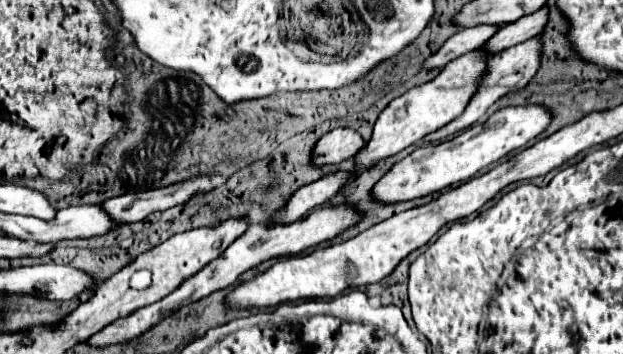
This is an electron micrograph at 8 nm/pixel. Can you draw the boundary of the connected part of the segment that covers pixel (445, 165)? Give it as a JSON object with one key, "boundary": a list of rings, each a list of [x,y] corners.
{"boundary":[[[507,106],[497,110],[493,116],[487,118],[485,124],[475,124],[461,134],[457,134],[451,140],[429,144],[423,148],[417,148],[407,158],[397,162],[373,188],[373,198],[381,202],[401,202],[401,200],[413,200],[419,196],[427,196],[433,192],[439,192],[451,184],[465,182],[473,174],[477,174],[481,168],[501,160],[509,152],[523,148],[529,140],[539,136],[547,130],[549,122],[549,110],[545,106]]]}

